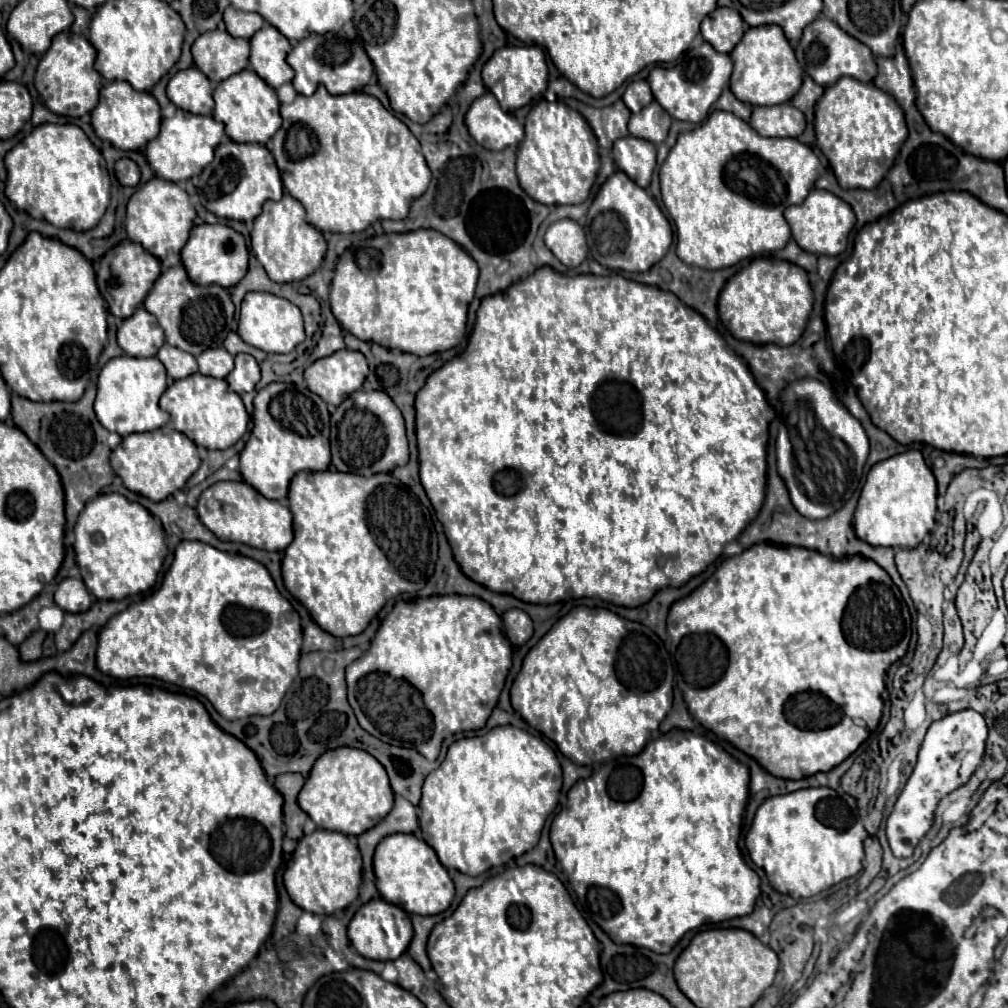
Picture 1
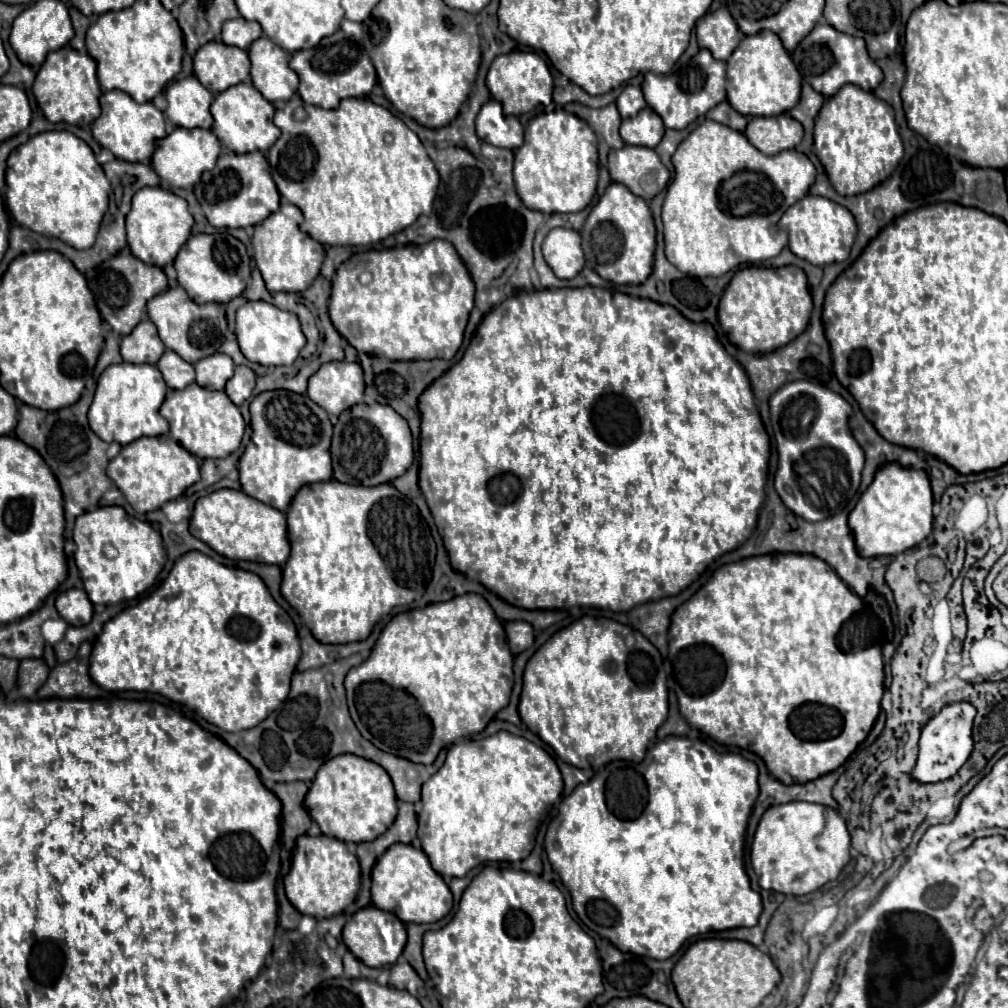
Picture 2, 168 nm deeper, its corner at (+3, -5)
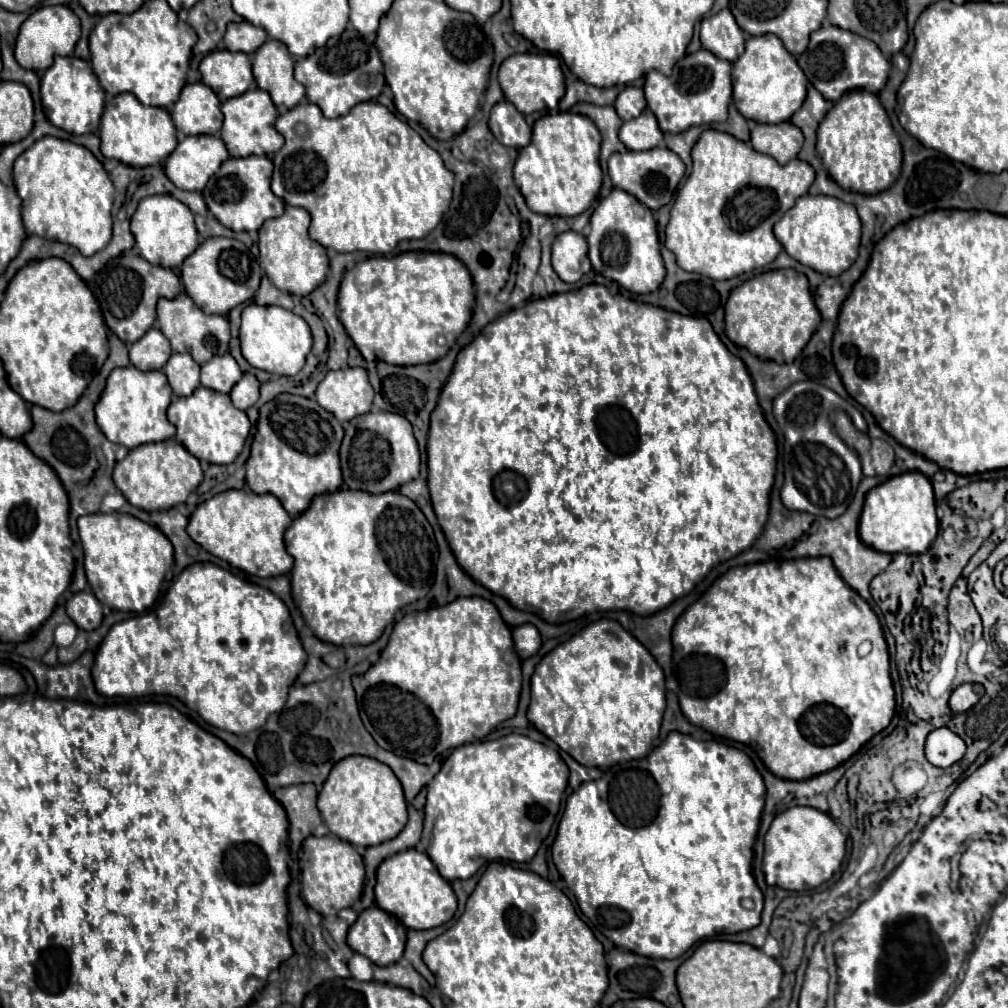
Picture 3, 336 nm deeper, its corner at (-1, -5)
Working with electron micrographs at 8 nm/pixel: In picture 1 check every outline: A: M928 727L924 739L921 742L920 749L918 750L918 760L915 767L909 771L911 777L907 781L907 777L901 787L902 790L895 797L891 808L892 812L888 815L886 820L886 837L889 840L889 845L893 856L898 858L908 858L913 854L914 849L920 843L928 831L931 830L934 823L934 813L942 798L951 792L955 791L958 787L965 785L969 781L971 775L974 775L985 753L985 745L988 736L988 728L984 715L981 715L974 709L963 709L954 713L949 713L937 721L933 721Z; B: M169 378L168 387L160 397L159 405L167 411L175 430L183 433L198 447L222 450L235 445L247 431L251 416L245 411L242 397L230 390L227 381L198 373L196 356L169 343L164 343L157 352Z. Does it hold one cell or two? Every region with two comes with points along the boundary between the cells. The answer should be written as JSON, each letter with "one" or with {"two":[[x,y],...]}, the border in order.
{"A":"one","B":{"two":[[197,372],[183,378],[169,381]]}}

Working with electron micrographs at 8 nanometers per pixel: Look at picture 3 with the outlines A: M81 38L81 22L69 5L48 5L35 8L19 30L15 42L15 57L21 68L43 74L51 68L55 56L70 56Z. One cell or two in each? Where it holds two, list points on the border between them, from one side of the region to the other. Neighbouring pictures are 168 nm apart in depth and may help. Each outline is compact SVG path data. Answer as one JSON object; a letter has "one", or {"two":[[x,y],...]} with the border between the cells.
{"A":"one"}

